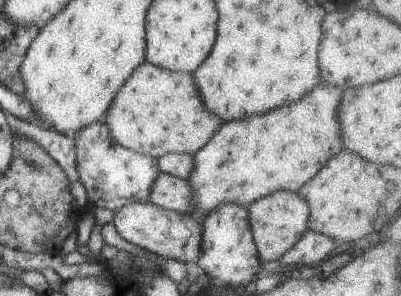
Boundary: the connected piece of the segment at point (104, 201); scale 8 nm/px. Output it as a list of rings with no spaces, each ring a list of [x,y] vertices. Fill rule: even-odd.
[[[103,119],[76,130],[72,139],[76,150],[75,168],[85,187],[89,208],[95,212],[104,208],[116,211],[123,205],[148,202],[151,185],[160,173],[156,158],[117,144]]]

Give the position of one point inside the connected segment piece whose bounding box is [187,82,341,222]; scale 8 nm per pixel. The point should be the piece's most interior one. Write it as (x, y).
(245, 159)

